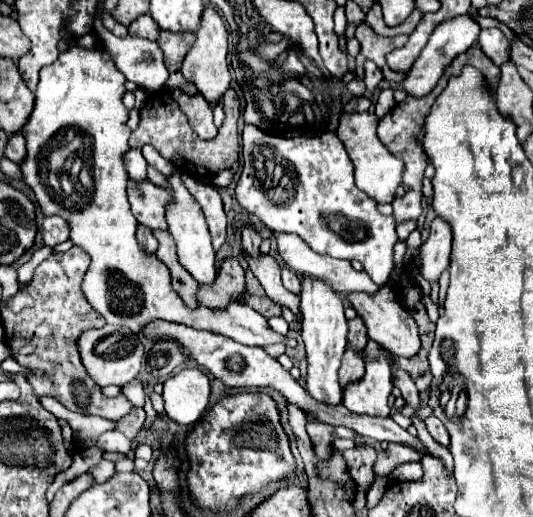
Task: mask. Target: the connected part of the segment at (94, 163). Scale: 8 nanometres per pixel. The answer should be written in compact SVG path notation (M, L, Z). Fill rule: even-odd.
M62 29L62 37L68 41L68 53L60 53L52 65L40 69L36 105L30 121L22 129L28 143L28 157L20 169L24 173L24 181L34 189L44 215L60 215L68 219L72 227L70 239L92 257L90 269L82 283L88 303L104 315L106 323L130 327L134 333L140 333L140 325L144 325L144 321L166 319L232 337L242 345L266 347L272 343L282 343L294 349L296 339L276 333L268 321L248 305L232 305L232 309L224 309L224 313L212 313L212 309L204 305L192 313L192 309L184 309L184 305L180 305L180 297L172 293L166 265L160 263L156 255L148 255L136 241L138 221L130 213L126 195L130 177L124 167L124 153L130 149L128 137L132 133L126 125L128 109L122 103L126 93L126 77L116 69L104 47L84 49L66 29ZM80 133L82 161L88 169L92 169L92 201L84 207L66 207L58 203L54 189L40 179L40 165L42 157L46 157L52 149L68 147L68 143L76 141L76 137L80 143Z

